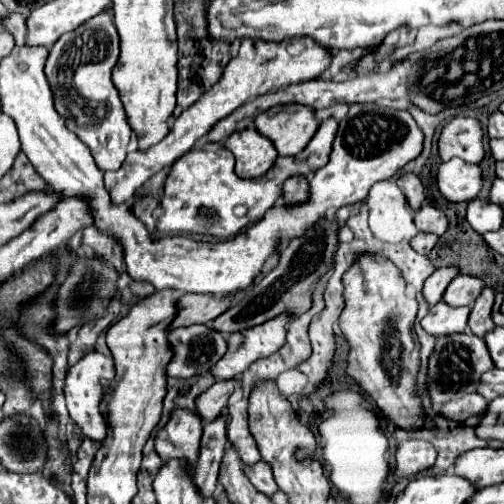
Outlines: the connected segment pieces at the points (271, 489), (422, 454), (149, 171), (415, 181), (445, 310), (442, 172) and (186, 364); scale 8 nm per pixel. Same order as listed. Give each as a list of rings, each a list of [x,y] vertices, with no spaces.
[[[258,461],[258,463],[250,465],[250,467],[246,467],[244,473],[246,473],[246,477],[250,479],[250,483],[252,483],[260,493],[264,493],[266,497],[274,497],[274,493],[278,491],[278,485],[276,485],[276,481],[274,481],[274,477],[272,477],[272,469],[270,469],[268,463]]]
[[[404,441],[396,451],[396,477],[410,477],[434,467],[436,449],[426,441]]]
[[[292,37],[284,39],[280,43],[274,41],[256,41],[256,39],[244,39],[240,45],[238,55],[228,63],[224,69],[222,79],[196,101],[188,111],[184,111],[180,117],[176,117],[170,125],[170,133],[156,145],[152,145],[146,151],[130,151],[124,165],[118,171],[104,173],[104,185],[106,191],[110,193],[112,201],[116,203],[130,203],[134,193],[140,189],[140,185],[164,169],[166,165],[172,165],[176,157],[184,155],[184,151],[190,151],[198,139],[202,139],[220,119],[228,117],[232,111],[236,111],[240,105],[246,101],[252,101],[256,95],[264,95],[282,87],[288,87],[292,83],[316,79],[328,65],[330,65],[332,55],[316,45],[316,41],[308,37]]]
[[[414,173],[402,175],[402,177],[398,179],[398,187],[400,187],[402,193],[406,195],[408,205],[410,205],[414,211],[418,211],[420,205],[424,203],[424,199],[426,199],[426,195],[424,195],[424,187],[422,187],[420,179],[418,179]]]
[[[436,303],[430,307],[428,315],[422,319],[422,327],[434,337],[464,333],[468,331],[470,307],[450,307],[446,303]]]
[[[460,159],[442,163],[438,169],[438,189],[446,201],[472,201],[482,189],[480,165],[470,165]]]
[[[178,327],[170,333],[170,341],[174,357],[166,371],[168,377],[194,377],[206,373],[224,357],[224,335],[212,327]]]

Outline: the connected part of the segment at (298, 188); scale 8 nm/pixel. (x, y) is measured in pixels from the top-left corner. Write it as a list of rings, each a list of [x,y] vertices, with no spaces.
[[[294,175],[284,183],[284,191],[282,191],[282,205],[290,207],[290,205],[302,205],[304,201],[308,201],[310,197],[310,189],[308,189],[308,179]]]

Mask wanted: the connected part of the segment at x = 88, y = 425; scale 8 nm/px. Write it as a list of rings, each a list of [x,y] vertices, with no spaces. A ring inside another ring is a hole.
[[[88,351],[82,355],[82,359],[76,365],[68,369],[68,375],[64,381],[64,397],[66,397],[68,413],[82,427],[84,435],[94,441],[102,441],[106,437],[106,421],[98,409],[98,403],[104,393],[104,387],[100,381],[112,379],[112,377],[114,377],[114,359],[98,351]]]

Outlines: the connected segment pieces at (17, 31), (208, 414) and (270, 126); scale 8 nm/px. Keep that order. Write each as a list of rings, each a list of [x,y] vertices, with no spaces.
[[[12,13],[10,19],[4,21],[6,29],[14,35],[16,45],[24,45],[26,43],[26,17],[20,17],[18,13]]]
[[[226,379],[226,381],[216,381],[216,385],[212,385],[212,389],[208,389],[206,393],[202,393],[196,399],[196,407],[198,407],[198,415],[202,417],[204,423],[214,421],[222,415],[222,409],[228,405],[228,399],[236,387],[236,379]]]
[[[292,103],[260,113],[254,119],[254,127],[274,143],[278,155],[296,155],[314,137],[318,119],[314,109]]]

